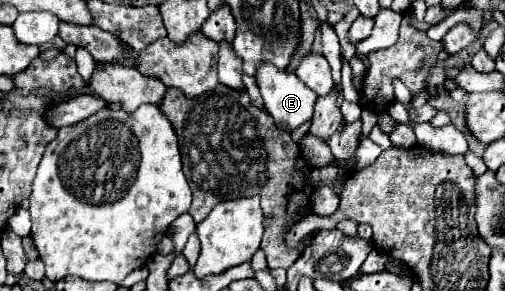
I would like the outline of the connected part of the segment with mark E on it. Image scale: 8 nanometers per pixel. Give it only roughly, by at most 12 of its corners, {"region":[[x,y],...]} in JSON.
{"region":[[271,63],[257,71],[265,109],[291,133],[313,119],[317,93]]}

